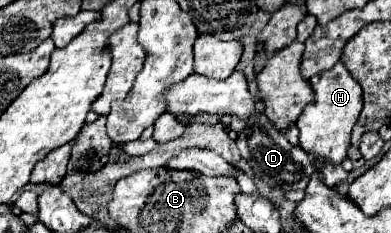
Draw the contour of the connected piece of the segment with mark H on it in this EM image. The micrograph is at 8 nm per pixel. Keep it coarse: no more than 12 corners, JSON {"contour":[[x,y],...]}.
{"contour":[[342,61],[310,77],[300,147],[340,165],[362,109]]}

